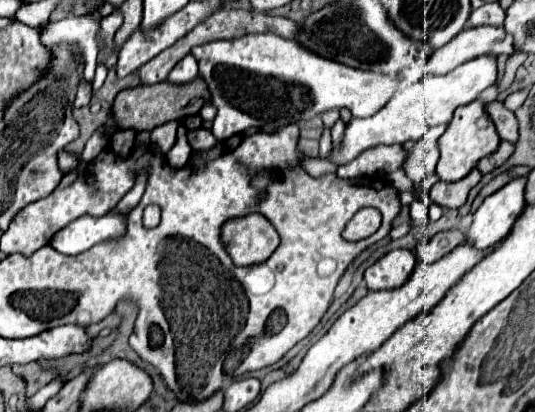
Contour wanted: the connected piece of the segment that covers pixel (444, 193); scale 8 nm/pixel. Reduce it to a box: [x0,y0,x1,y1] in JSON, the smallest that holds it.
[430,170,482,208]

